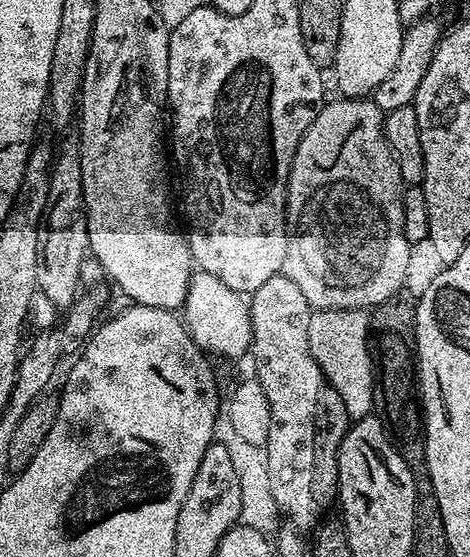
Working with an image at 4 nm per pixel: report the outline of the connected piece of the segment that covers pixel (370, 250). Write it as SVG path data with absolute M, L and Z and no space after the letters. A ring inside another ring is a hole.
M339 99L329 100L316 114L314 123L306 131L306 135L298 143L296 154L292 160L292 170L286 186L286 259L283 272L306 295L313 310L321 309L363 309L382 304L390 295L401 292L405 288L406 263L409 262L410 243L404 234L404 191L405 184L396 166L396 158L392 156L392 148L384 138L384 113L371 99Z

